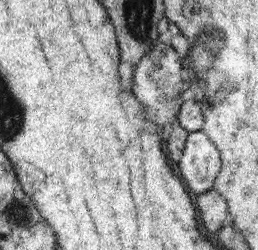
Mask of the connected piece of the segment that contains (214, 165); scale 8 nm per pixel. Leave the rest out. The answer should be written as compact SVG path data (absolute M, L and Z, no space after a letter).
M192 132L187 135L179 166L183 185L192 193L206 193L221 170L221 155L204 132Z

